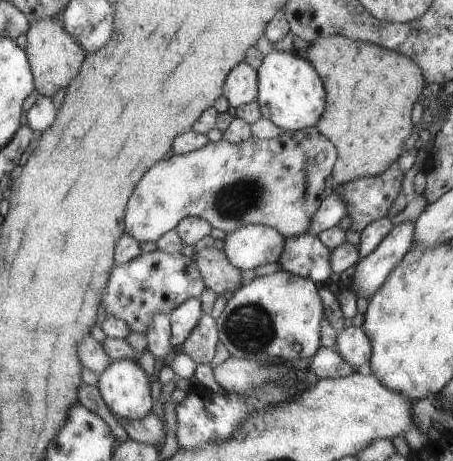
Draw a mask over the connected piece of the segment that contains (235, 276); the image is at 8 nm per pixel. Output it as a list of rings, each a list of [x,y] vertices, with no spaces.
[[[203,246],[196,248],[192,258],[198,264],[205,287],[217,295],[226,291],[233,293],[235,288],[241,287],[241,270],[229,262],[223,250]]]

